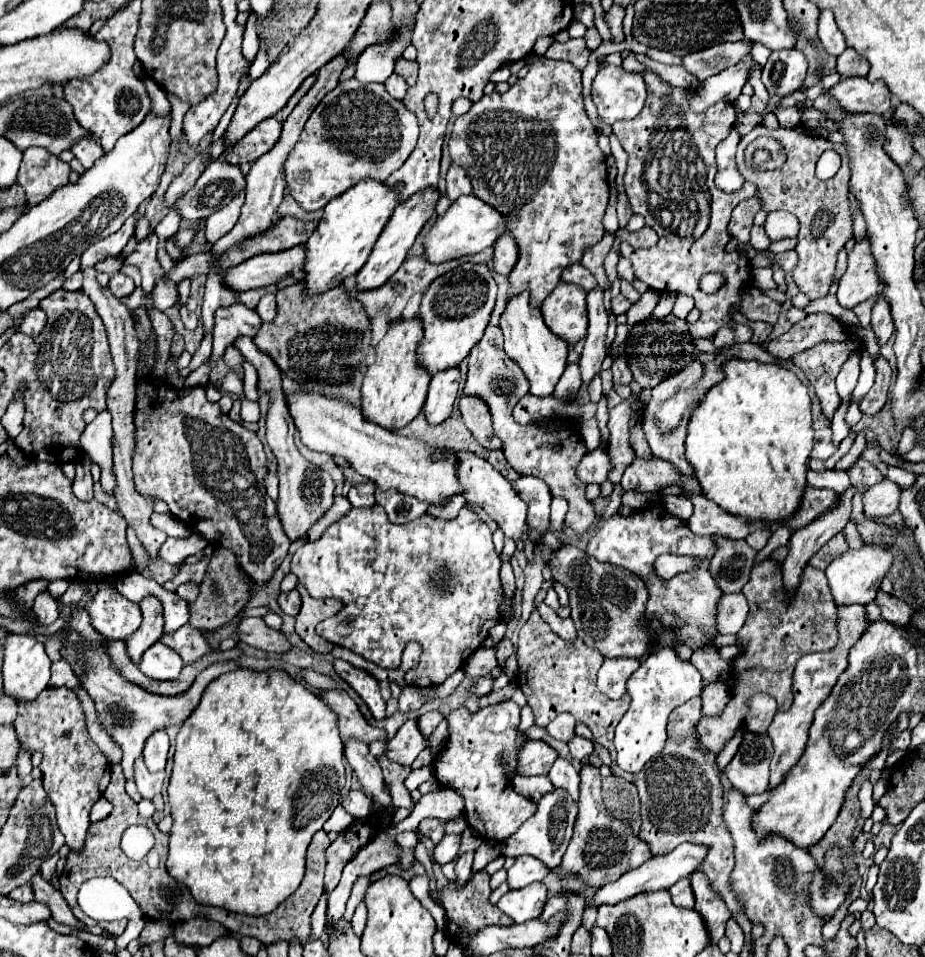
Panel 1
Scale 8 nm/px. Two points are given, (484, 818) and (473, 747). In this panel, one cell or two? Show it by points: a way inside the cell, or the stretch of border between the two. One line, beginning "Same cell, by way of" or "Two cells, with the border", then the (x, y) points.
Same cell, by way of (483, 774), (489, 754)

